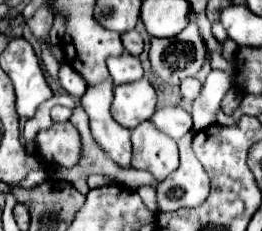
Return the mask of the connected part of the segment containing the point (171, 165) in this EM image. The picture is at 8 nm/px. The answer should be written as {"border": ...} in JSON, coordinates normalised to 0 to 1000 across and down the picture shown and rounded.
{"border":[[[546,524],[500,567],[508,688],[515,732],[569,740],[599,784],[622,784],[683,723],[676,619],[630,576],[599,567],[576,524]]]}

